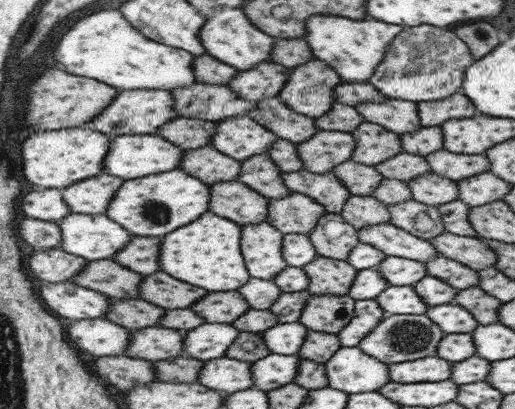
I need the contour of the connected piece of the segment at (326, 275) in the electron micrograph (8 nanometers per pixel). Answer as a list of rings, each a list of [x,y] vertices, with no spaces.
[[[321,256],[313,258],[302,270],[308,277],[306,290],[310,295],[345,295],[358,272],[346,261]]]

